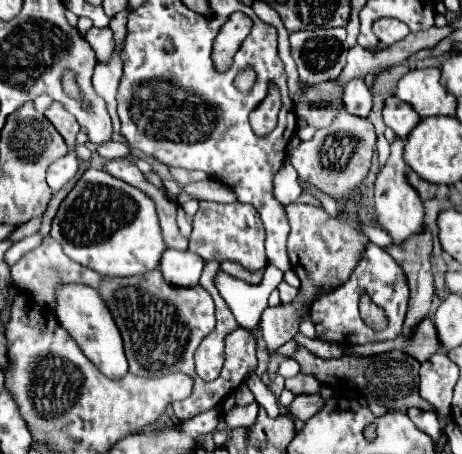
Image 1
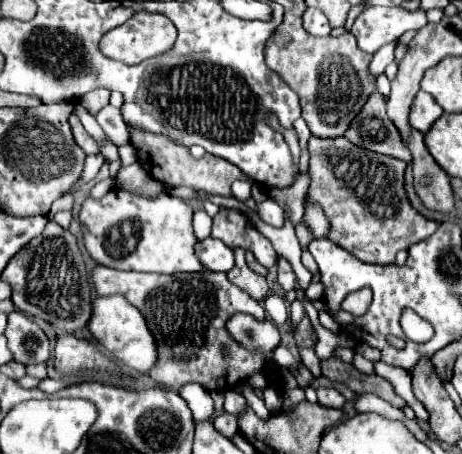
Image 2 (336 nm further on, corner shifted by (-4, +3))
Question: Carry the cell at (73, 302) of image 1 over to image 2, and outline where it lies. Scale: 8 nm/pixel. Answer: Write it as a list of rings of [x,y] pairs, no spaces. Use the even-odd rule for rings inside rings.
[[[120,294],[100,296],[92,302],[92,316],[86,324],[86,330],[100,346],[104,346],[108,352],[112,352],[124,366],[128,366],[140,374],[148,372],[148,368],[156,362],[156,346],[154,346],[152,334],[148,332],[148,326],[144,324],[144,318]]]

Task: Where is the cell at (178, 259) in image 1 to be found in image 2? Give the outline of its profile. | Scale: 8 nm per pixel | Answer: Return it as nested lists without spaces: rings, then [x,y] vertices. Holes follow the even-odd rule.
[[[206,238],[194,246],[196,258],[206,270],[228,272],[234,266],[234,252],[216,238]]]

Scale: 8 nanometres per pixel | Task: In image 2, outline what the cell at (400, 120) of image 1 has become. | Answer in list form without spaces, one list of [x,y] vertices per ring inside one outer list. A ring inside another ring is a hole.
[[[418,92],[412,104],[412,110],[410,110],[410,126],[426,134],[440,116],[442,116],[440,104],[436,104],[436,100],[430,94]]]

